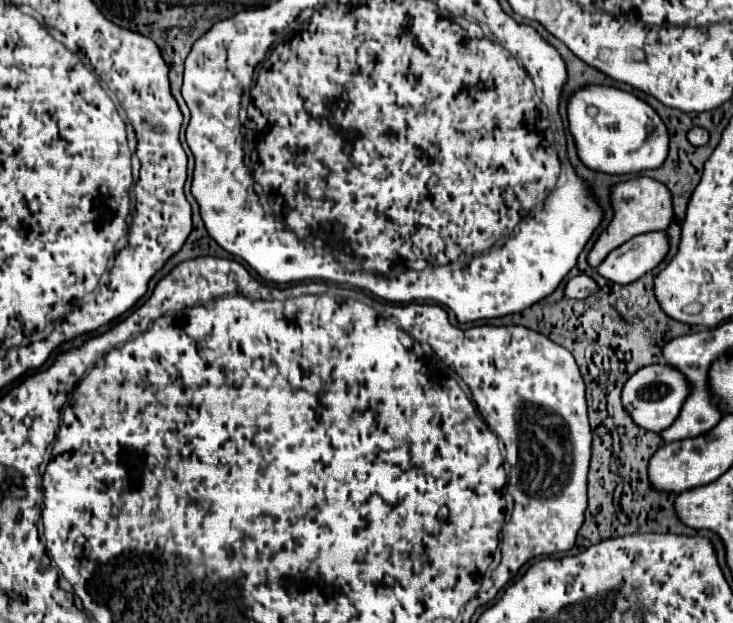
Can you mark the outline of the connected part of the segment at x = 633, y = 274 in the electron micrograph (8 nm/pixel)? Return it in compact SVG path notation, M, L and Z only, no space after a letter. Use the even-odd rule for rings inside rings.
M646 233L614 249L600 265L598 275L612 283L632 283L652 271L668 253L666 233Z

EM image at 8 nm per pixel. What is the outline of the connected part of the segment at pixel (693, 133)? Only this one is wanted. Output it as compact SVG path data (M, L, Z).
M692 127L692 129L688 131L688 141L690 141L694 147L706 145L708 139L710 139L710 135L708 135L708 131L702 129L702 127Z

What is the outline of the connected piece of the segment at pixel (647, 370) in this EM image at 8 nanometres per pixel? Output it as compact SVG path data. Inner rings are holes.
M650 365L644 367L640 371L636 371L622 387L622 405L626 409L626 413L632 417L632 421L648 431L656 431L660 433L662 429L670 427L674 423L674 419L678 417L680 409L682 409L682 401L688 395L688 385L686 379L682 377L682 373L678 373L674 367L670 365Z

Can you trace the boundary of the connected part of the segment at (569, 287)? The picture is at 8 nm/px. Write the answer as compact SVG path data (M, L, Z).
M578 275L578 277L572 277L572 279L566 283L564 297L566 297L566 299L584 299L584 297L588 297L590 293L594 293L594 289L598 289L598 283L596 283L596 281L592 281L592 279L586 277L586 275Z

